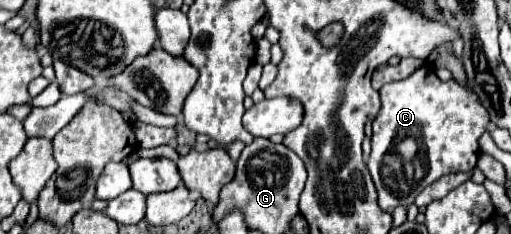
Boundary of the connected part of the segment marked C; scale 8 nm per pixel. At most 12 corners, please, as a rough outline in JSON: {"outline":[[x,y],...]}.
{"outline":[[430,65],[380,89],[368,169],[410,207],[476,167],[490,117]]}

